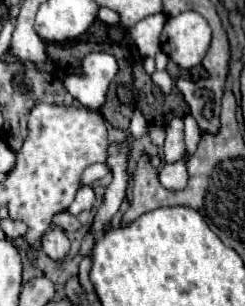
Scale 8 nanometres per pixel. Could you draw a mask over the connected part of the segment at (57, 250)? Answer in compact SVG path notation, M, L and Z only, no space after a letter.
M51 227L41 239L41 247L51 259L63 259L69 253L69 245L69 239L59 227Z

